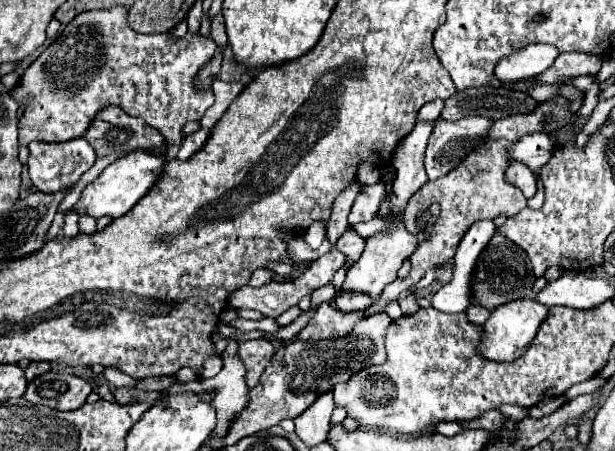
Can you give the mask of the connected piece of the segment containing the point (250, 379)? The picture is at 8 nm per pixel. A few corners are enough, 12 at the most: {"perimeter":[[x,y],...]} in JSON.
{"perimeter":[[267,338],[247,340],[238,348],[246,366],[246,384],[254,388],[274,356]]}

